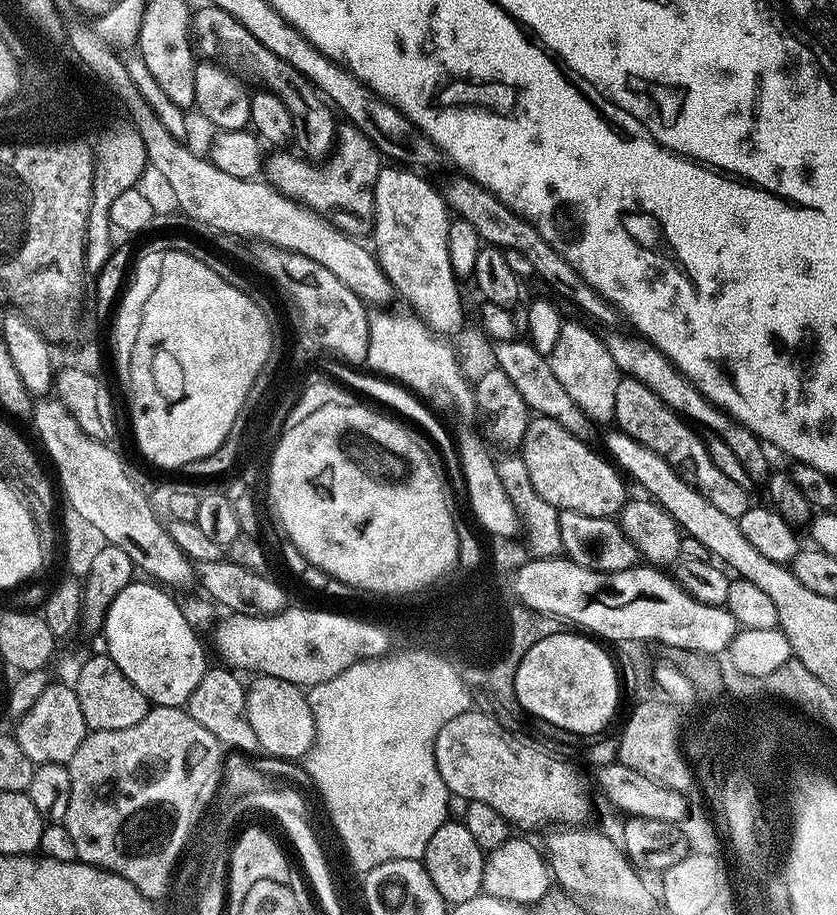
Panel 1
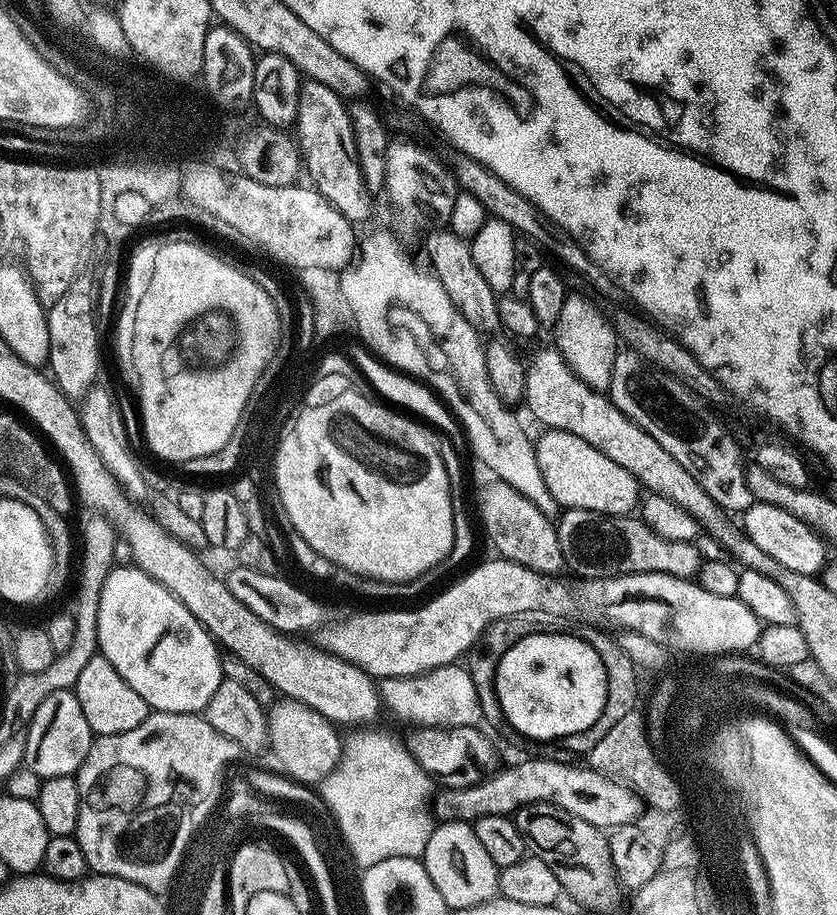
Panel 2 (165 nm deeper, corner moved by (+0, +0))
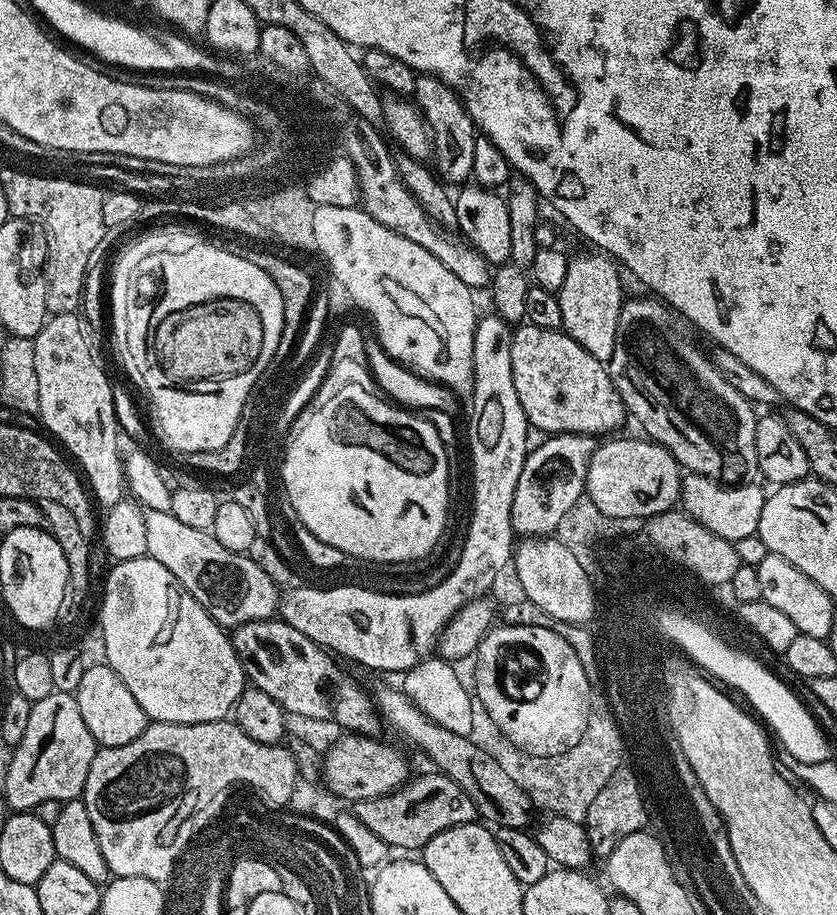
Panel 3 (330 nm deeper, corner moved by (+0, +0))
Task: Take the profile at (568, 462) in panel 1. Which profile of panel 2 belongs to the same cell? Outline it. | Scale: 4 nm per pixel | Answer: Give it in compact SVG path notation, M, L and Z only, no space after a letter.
M544 430L541 433L540 440L538 436L535 441L538 470L542 470L542 478L546 478L546 490L550 490L550 494L554 494L561 509L590 510L603 516L626 516L637 511L642 500L642 485L630 470L618 466L618 462L610 462L610 458L606 458L606 454L602 454L602 450L594 450L594 446L590 446L590 442L586 442L574 434L551 430Z

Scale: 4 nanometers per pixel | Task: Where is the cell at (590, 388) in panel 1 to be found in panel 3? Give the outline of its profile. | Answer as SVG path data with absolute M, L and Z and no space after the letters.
M607 254L596 256L575 256L568 261L566 279L558 293L558 306L562 306L560 328L582 350L594 354L594 358L609 361L614 354L614 342L618 334L618 318L626 299L624 288L620 285L620 272L615 260Z

